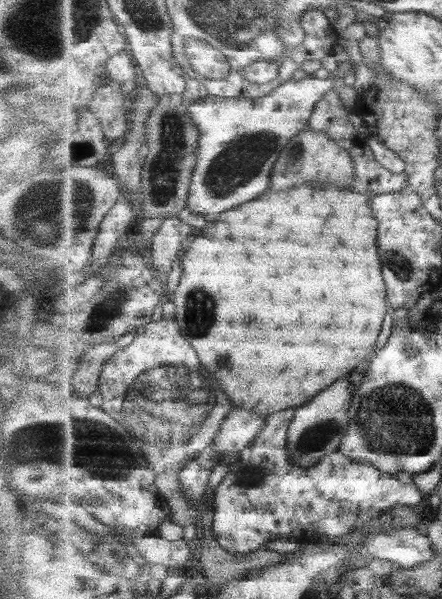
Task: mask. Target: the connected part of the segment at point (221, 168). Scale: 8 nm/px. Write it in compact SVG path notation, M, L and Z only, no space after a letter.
M310 76L286 82L263 98L207 96L201 102L188 104L201 129L201 140L187 209L211 222L220 214L261 198L261 192L269 190L269 176L273 176L271 172L286 145L309 127L317 104L331 90L335 90L335 77L317 79Z

